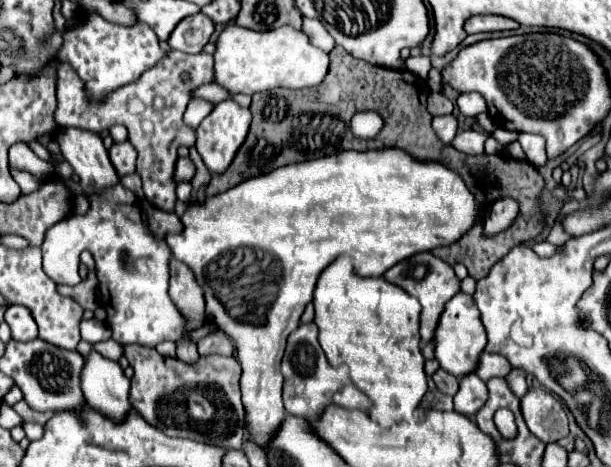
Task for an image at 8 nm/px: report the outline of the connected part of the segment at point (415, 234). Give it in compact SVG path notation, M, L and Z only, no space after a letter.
M386 148L386 150L368 150L368 152L356 152L356 150L344 150L332 156L324 156L318 160L308 160L308 162L300 162L300 164L290 164L290 166L282 166L276 168L272 172L248 178L244 182L240 182L236 188L230 188L228 192L222 192L220 196L210 196L204 202L188 202L182 212L180 212L180 220L184 224L180 234L170 232L166 236L166 244L172 250L172 256L180 262L184 262L196 276L196 282L200 284L200 288L204 290L204 298L206 298L206 316L212 324L216 324L224 334L228 334L238 348L238 362L242 366L242 380L240 380L240 388L242 388L242 402L246 408L246 426L250 432L250 440L254 444L258 444L262 450L268 448L268 444L272 442L272 436L276 436L280 424L286 418L286 408L282 404L282 372L280 372L280 358L284 356L284 348L286 348L286 338L292 330L298 328L300 324L300 316L306 308L308 302L312 302L312 294L314 294L314 286L316 280L320 276L320 272L334 262L334 258L338 258L340 254L350 254L352 250L352 260L356 262L356 274L358 276L380 276L384 274L388 268L392 268L392 264L404 260L406 256L418 254L418 252L428 252L432 248L438 246L448 246L452 242L456 242L466 230L472 228L472 224L476 222L476 218L480 218L480 208L476 204L476 200L472 198L470 190L466 188L464 180L454 174L452 170L444 168L442 164L424 164L414 160L412 156L408 156L406 152L400 152L396 148Z

